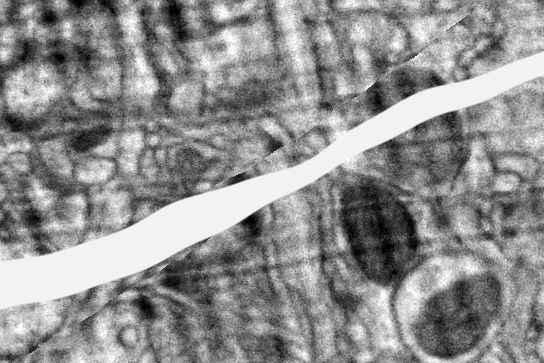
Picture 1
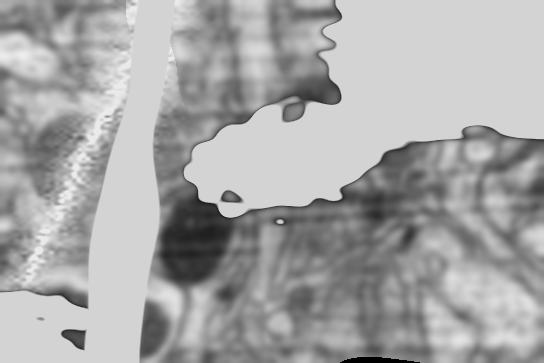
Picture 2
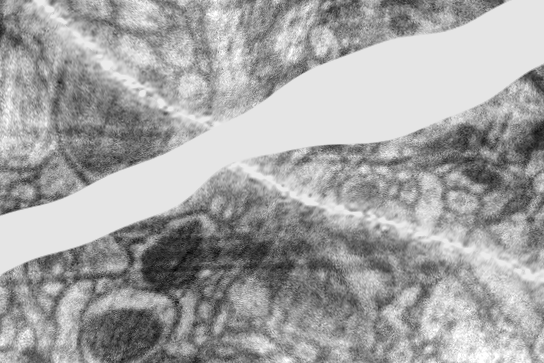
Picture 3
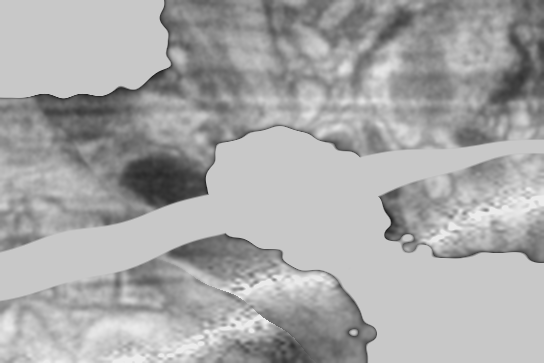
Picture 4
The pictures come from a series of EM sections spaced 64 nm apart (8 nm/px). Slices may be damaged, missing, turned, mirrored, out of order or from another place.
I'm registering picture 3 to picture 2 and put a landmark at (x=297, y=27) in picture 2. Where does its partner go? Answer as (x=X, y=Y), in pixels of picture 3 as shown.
(x=266, y=27)

